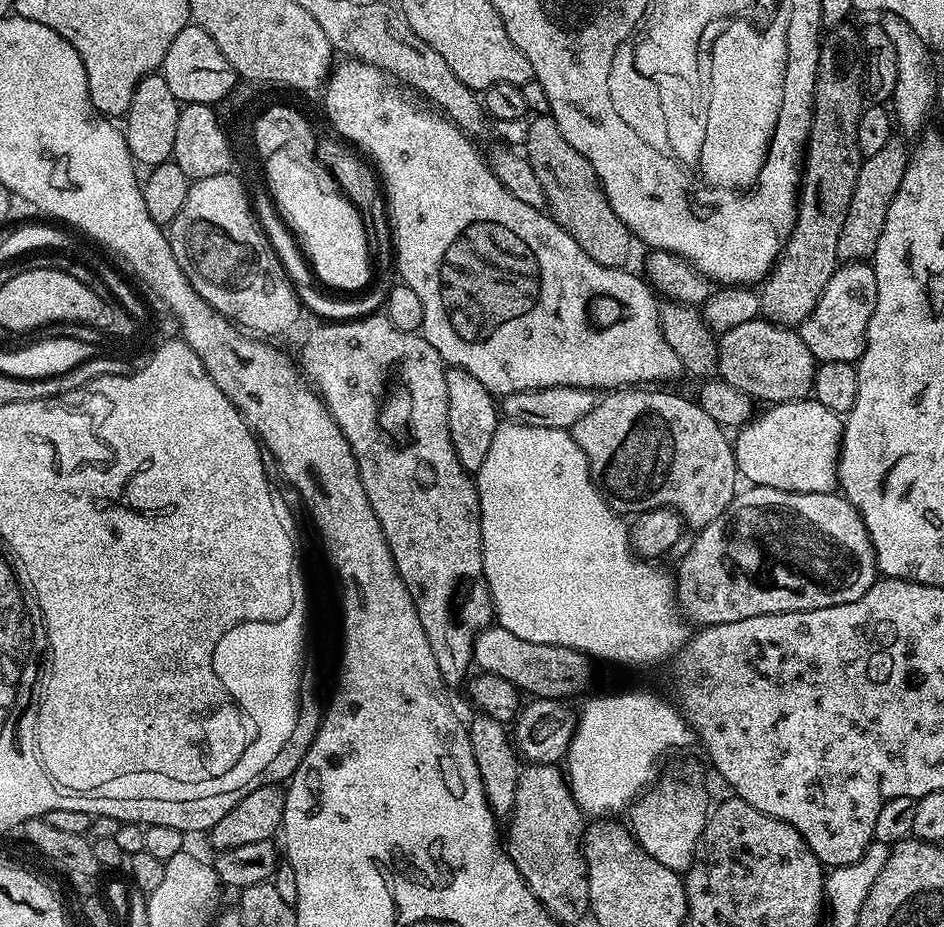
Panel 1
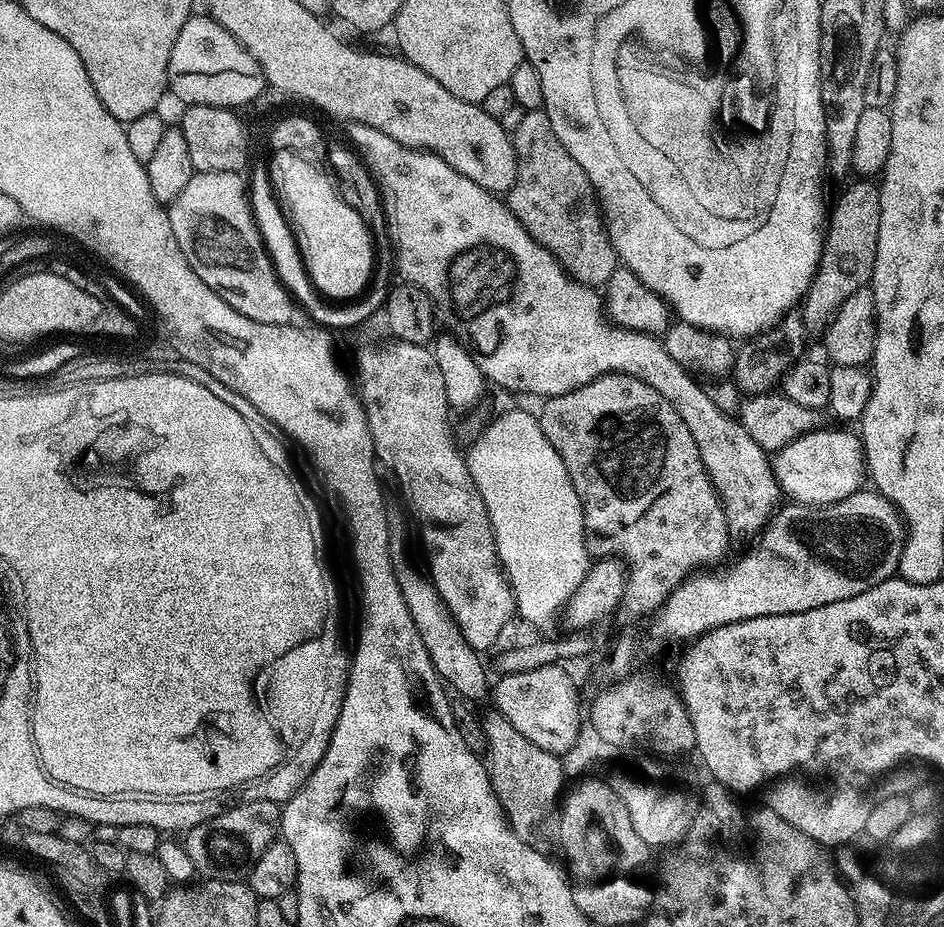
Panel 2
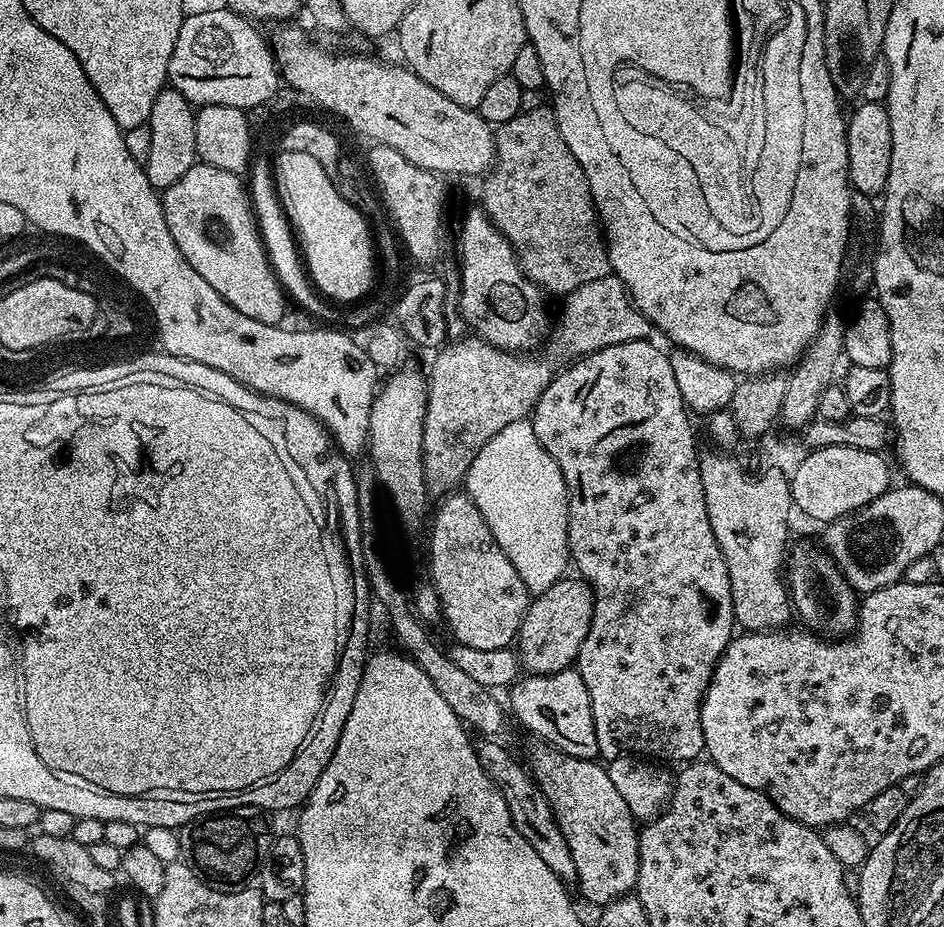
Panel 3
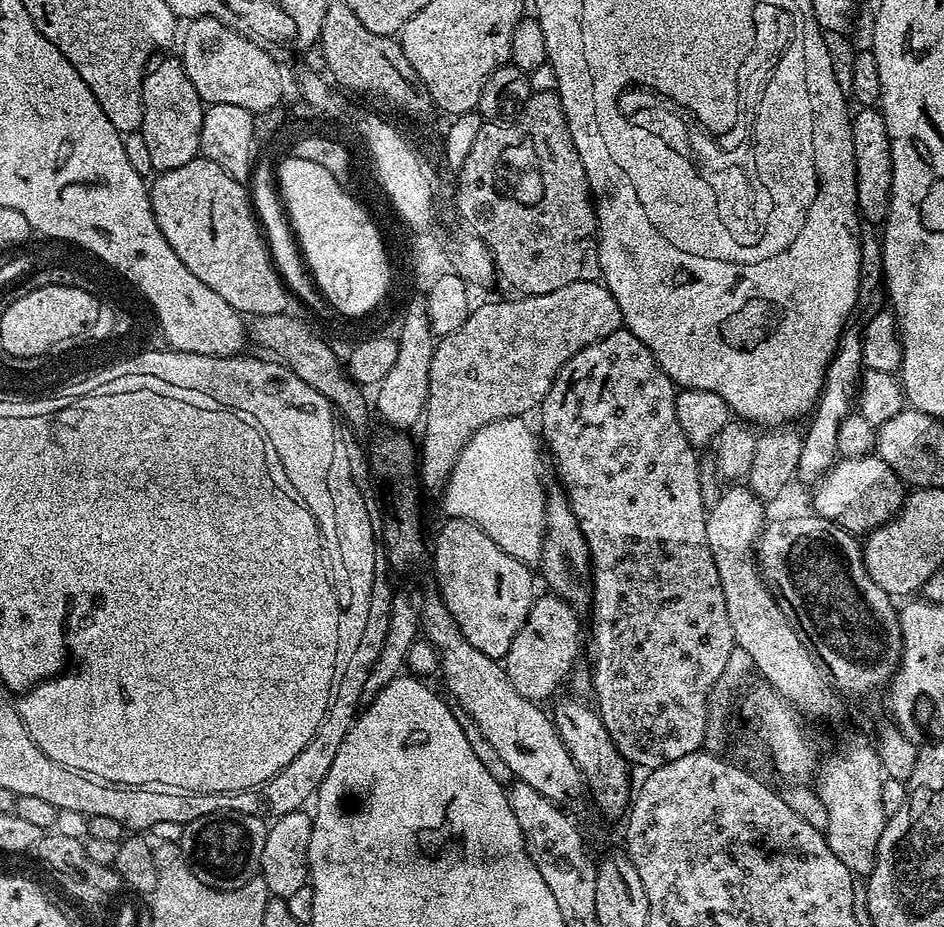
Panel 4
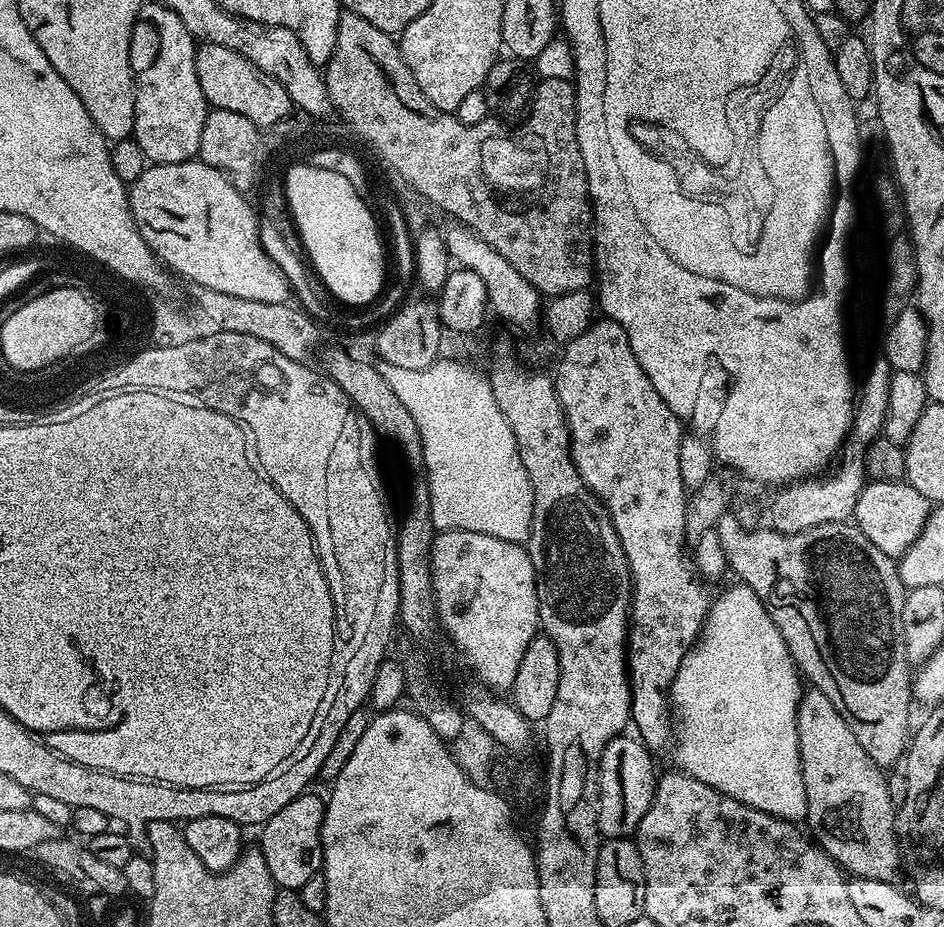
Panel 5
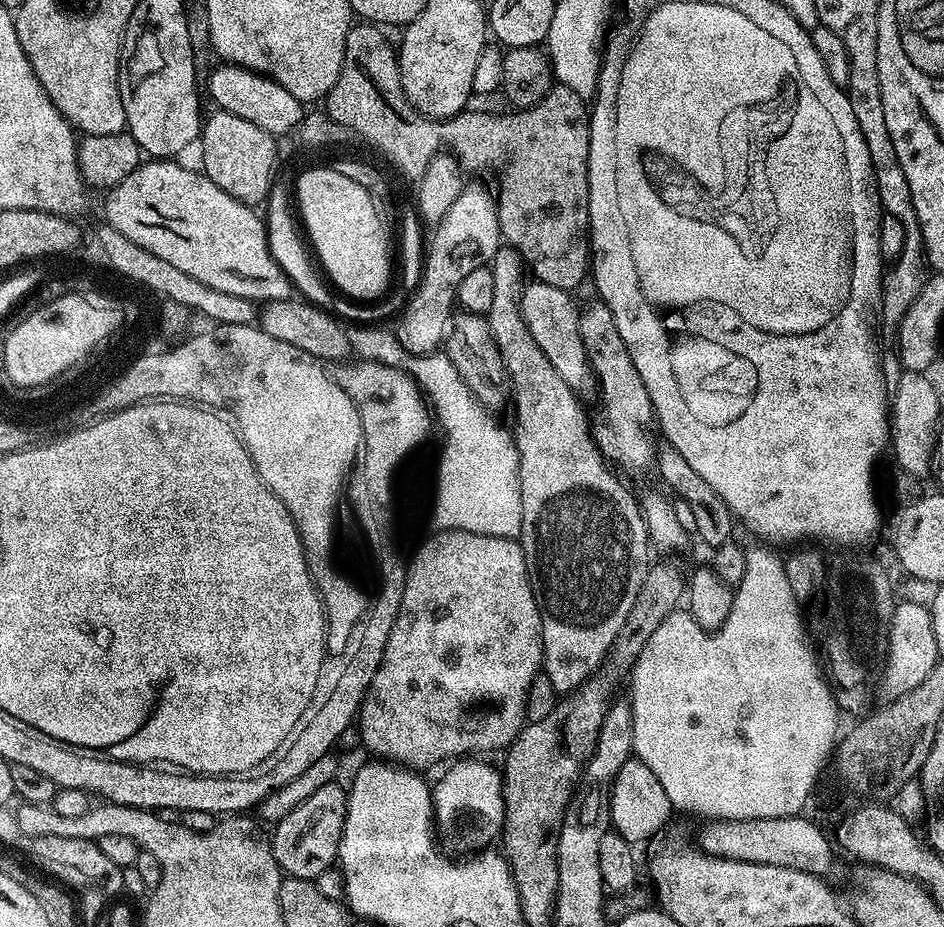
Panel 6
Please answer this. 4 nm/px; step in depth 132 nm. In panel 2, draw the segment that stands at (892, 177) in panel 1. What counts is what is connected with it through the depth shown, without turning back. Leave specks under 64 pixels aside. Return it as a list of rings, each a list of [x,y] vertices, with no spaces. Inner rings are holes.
[[[856,178],[853,181],[827,213],[820,265],[816,267],[816,277],[802,302],[804,325],[812,334],[823,333],[842,302],[860,288],[869,287],[872,282],[874,262],[878,258],[878,222],[882,222],[880,186],[872,178]]]

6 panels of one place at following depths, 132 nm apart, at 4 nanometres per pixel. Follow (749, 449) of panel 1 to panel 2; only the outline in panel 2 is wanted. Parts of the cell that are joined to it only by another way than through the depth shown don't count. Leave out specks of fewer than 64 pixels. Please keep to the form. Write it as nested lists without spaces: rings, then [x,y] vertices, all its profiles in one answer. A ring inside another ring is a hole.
[[[828,426],[816,428],[813,432],[803,432],[794,442],[782,446],[780,452],[771,457],[772,473],[780,491],[789,501],[797,504],[833,504],[850,494],[861,491],[866,480],[864,467],[864,450],[860,437],[855,431],[843,432],[840,428],[828,429]]]

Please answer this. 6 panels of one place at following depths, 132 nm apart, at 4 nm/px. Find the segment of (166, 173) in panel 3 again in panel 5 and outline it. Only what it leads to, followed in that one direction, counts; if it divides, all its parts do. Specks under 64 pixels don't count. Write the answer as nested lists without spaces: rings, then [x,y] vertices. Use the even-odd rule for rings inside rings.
[[[158,2],[141,3],[138,18],[130,38],[130,66],[136,82],[136,105],[134,106],[134,130],[132,136],[144,152],[145,161],[153,164],[181,164],[193,159],[200,151],[202,126],[206,122],[210,105],[198,86],[196,73],[197,41],[182,26],[182,18]]]

